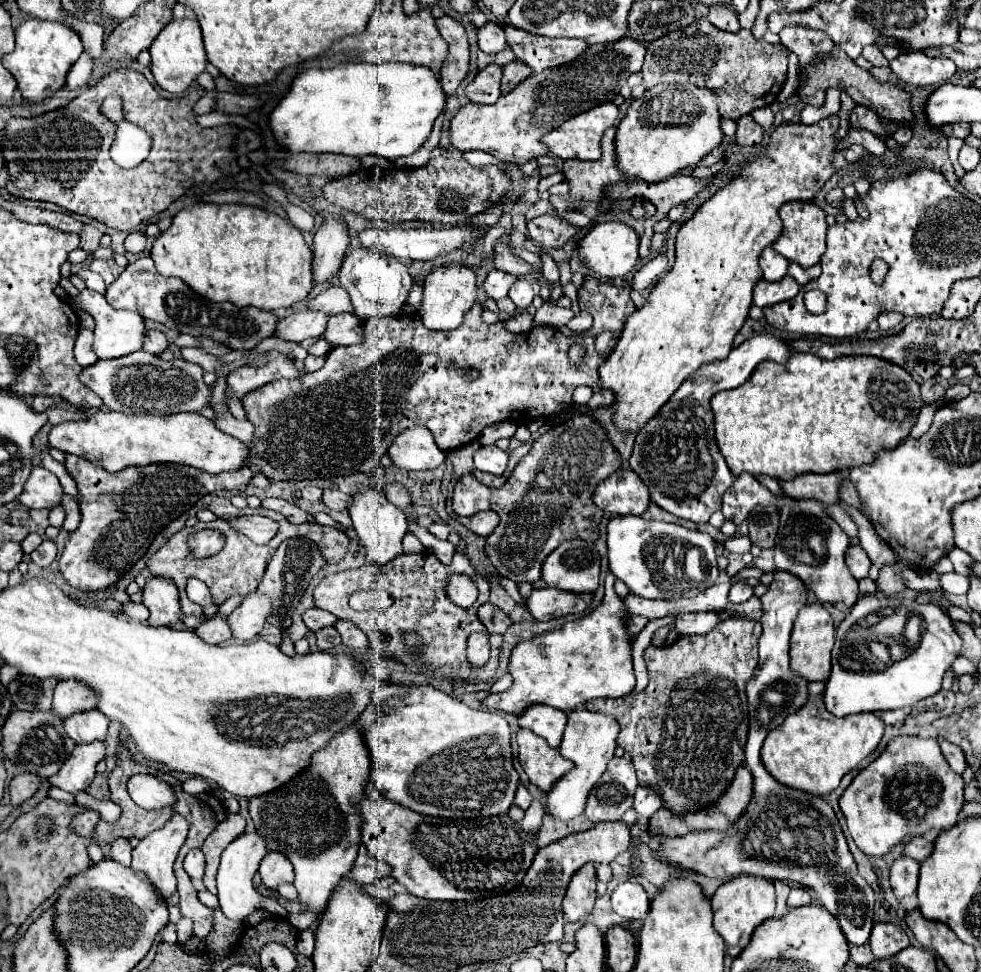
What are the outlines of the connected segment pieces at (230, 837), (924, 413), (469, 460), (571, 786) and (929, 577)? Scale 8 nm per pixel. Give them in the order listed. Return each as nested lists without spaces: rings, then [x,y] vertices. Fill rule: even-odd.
[[[227,815],[227,819],[223,823],[219,823],[217,829],[203,843],[203,853],[207,859],[207,869],[205,869],[203,881],[205,881],[207,891],[213,895],[217,895],[215,875],[217,875],[221,853],[231,841],[235,841],[243,833],[245,833],[245,819],[241,815]]]
[[[925,405],[917,417],[917,423],[913,425],[911,429],[911,435],[909,437],[917,437],[917,435],[923,435],[929,431],[929,425],[933,421],[933,413],[935,413],[935,405]]]
[[[473,441],[473,443],[467,443],[467,445],[457,447],[457,449],[453,449],[453,451],[447,453],[449,461],[451,461],[453,467],[455,467],[455,471],[453,471],[455,477],[461,477],[461,475],[465,475],[465,473],[475,471],[473,455],[475,455],[475,451],[477,451],[479,447],[481,447],[481,443],[479,443],[479,441]]]
[[[585,707],[569,711],[569,715],[567,715],[567,727],[565,727],[559,751],[561,751],[563,757],[571,759],[575,763],[575,767],[567,775],[563,775],[551,787],[551,791],[547,791],[545,815],[553,817],[553,819],[559,819],[559,821],[571,821],[571,819],[577,819],[579,815],[583,815],[589,791],[593,789],[593,785],[603,775],[607,763],[613,759],[613,751],[617,747],[615,745],[617,733],[619,733],[619,725],[609,715],[591,713]]]
[[[905,569],[905,571],[901,571],[901,579],[903,579],[903,583],[905,583],[909,589],[913,589],[913,591],[939,589],[939,575],[937,575],[935,571],[917,573],[917,571]]]

